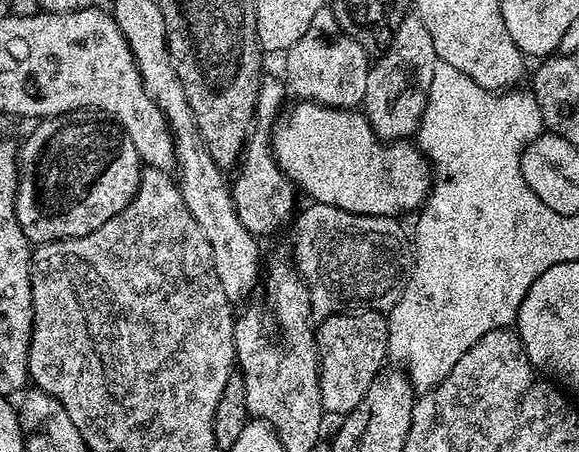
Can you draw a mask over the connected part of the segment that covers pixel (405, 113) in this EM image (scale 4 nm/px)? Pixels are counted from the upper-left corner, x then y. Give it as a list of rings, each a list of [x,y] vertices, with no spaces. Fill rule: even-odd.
[[[405,17],[396,27],[392,43],[369,65],[366,76],[362,113],[377,139],[398,142],[411,139],[419,131],[430,80],[437,77],[437,74],[438,59],[426,32],[426,24],[422,24],[418,17]]]

